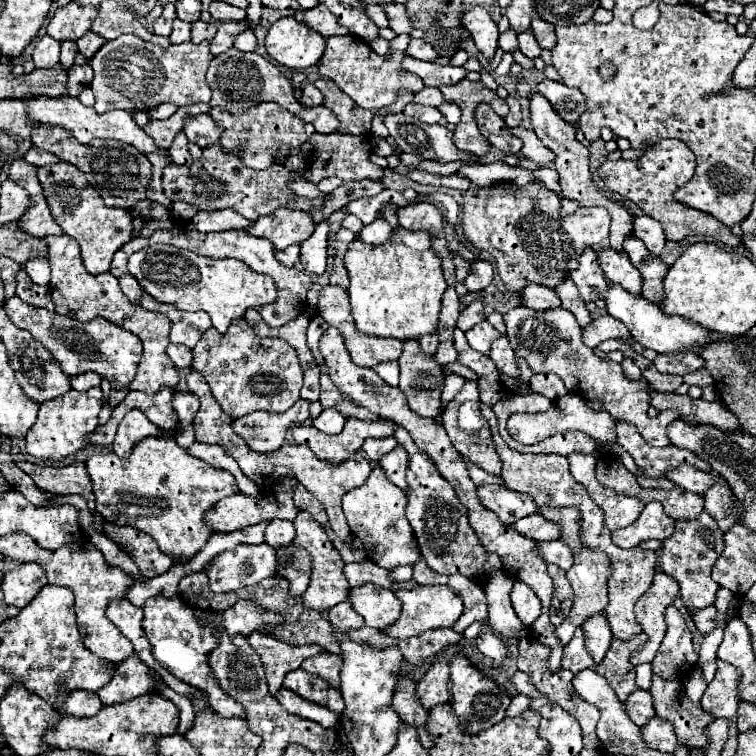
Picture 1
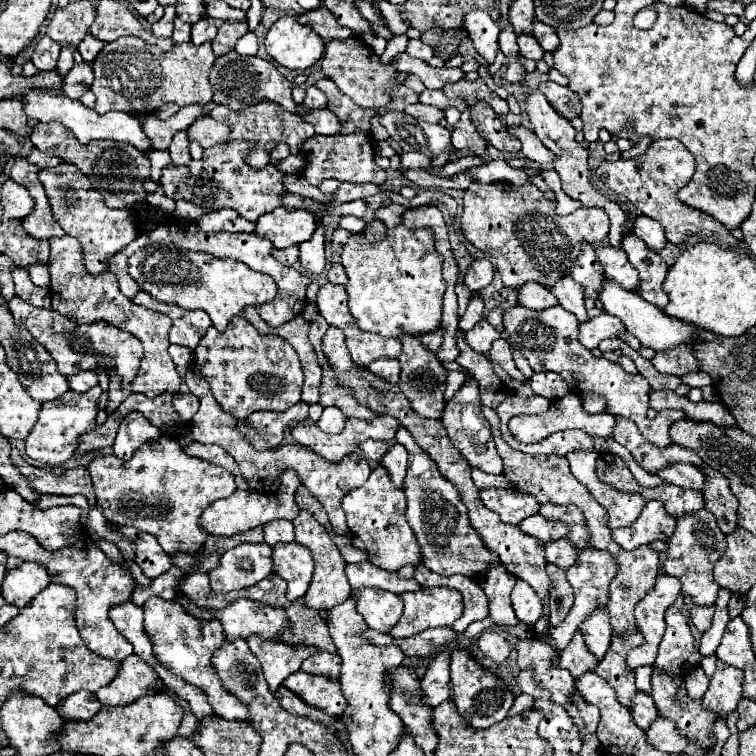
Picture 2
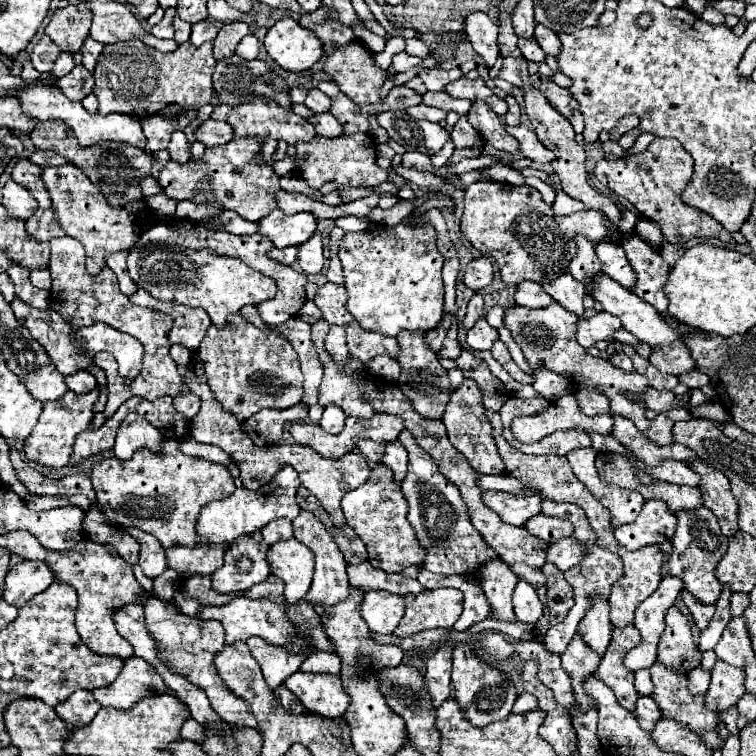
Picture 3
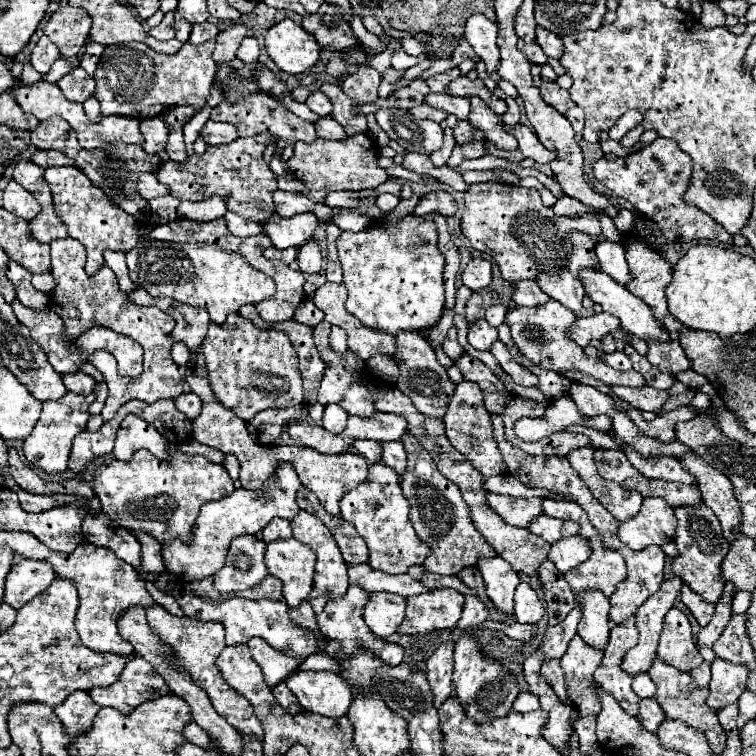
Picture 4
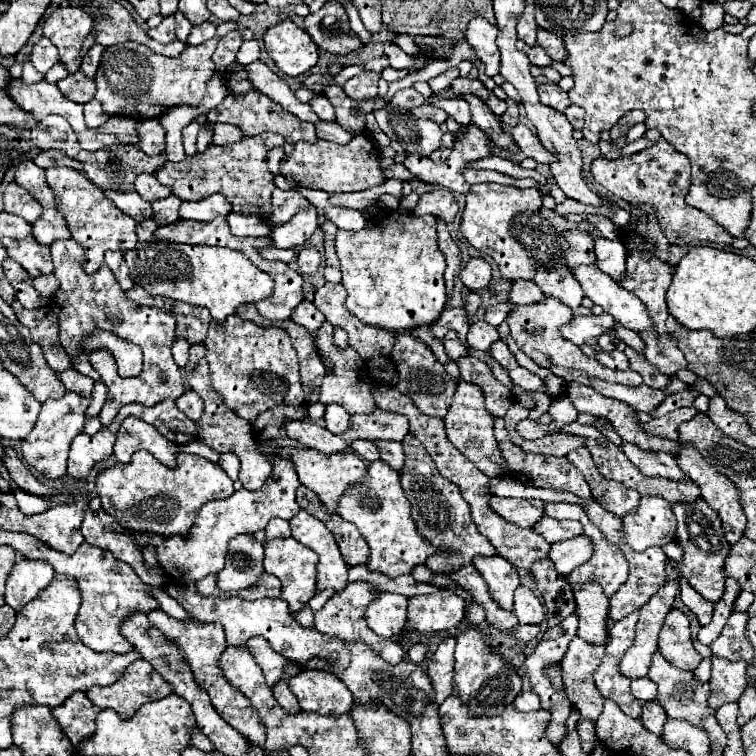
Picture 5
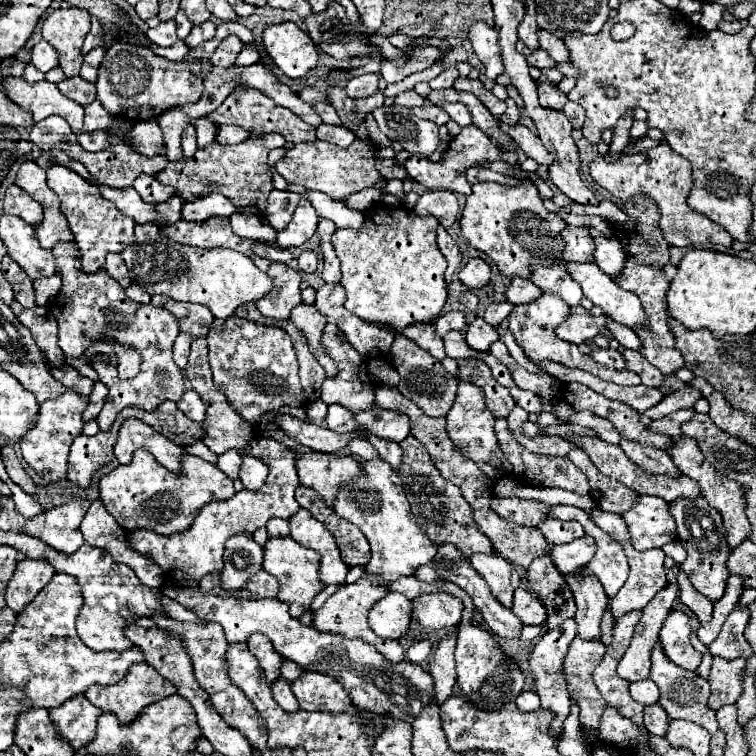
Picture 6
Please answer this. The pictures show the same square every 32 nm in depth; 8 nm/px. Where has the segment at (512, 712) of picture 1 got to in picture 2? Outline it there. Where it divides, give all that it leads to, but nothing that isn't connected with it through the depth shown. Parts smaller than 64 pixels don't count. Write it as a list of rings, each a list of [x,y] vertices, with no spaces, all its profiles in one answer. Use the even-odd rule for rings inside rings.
[[[520,694],[520,696],[514,700],[514,706],[510,708],[510,714],[522,714],[522,712],[526,712],[526,710],[532,710],[532,704],[534,704],[532,696]]]

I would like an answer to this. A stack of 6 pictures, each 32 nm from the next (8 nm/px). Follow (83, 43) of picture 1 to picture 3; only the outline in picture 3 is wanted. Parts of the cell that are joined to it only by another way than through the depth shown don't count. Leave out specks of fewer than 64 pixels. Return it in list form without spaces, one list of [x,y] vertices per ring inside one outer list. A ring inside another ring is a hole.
[[[90,36],[86,38],[86,42],[84,42],[80,54],[82,54],[82,66],[88,68],[88,72],[94,72],[94,66],[96,66],[96,60],[98,60],[102,48],[104,48],[104,44],[92,40]]]

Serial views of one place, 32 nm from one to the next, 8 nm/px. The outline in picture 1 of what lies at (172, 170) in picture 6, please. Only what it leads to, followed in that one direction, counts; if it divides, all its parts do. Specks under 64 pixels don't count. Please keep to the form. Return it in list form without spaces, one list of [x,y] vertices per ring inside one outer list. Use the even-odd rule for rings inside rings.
[[[214,144],[204,148],[202,158],[194,160],[192,166],[170,164],[164,170],[162,186],[164,186],[164,194],[170,200],[184,200],[188,204],[194,204],[200,210],[232,208],[244,218],[254,222],[258,216],[272,214],[280,206],[292,208],[288,204],[288,198],[292,196],[292,190],[288,188],[290,176],[272,176],[274,172],[276,172],[274,168],[266,168],[262,172],[246,168],[234,152],[224,152],[220,144]],[[206,180],[218,180],[218,182],[206,182]]]

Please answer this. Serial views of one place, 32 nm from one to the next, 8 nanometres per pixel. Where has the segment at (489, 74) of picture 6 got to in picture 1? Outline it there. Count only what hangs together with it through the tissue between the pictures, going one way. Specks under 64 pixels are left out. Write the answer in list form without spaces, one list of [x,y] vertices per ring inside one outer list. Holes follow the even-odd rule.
[[[470,8],[462,16],[462,24],[470,32],[470,38],[474,40],[474,44],[482,52],[482,56],[492,60],[492,56],[498,48],[498,26],[490,18],[490,14],[484,8]]]

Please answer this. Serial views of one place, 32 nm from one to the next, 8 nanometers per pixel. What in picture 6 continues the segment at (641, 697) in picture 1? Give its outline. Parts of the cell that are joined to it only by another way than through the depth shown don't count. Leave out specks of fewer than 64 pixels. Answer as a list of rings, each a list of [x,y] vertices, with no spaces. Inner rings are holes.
[[[660,704],[644,708],[644,726],[654,736],[666,736],[668,732],[668,714]]]

